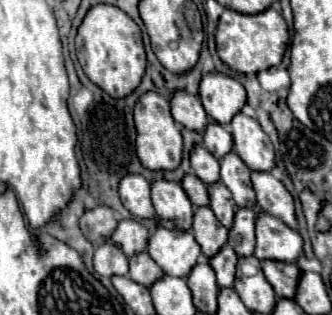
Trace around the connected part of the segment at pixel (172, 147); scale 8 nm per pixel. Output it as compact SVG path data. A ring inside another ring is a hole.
M146 92L140 96L134 108L136 124L136 152L144 168L148 170L176 170L182 162L182 134L170 114L170 102L156 92Z

